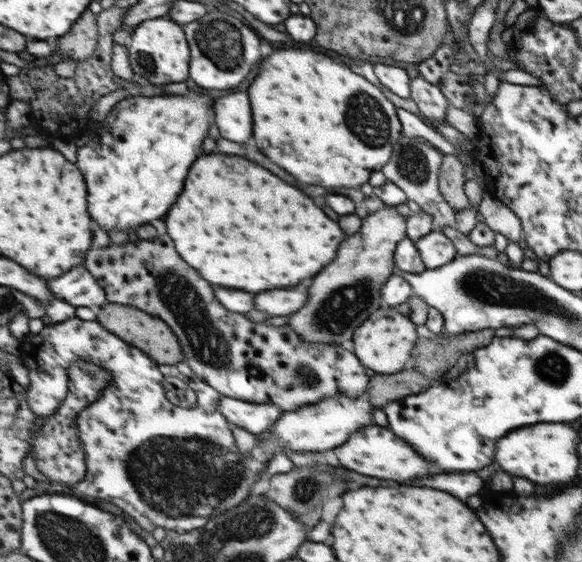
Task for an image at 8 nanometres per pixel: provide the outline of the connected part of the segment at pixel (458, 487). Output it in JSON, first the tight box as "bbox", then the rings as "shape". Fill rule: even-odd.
{"bbox":[410,473,482,499],"shape":[[[452,473],[452,475],[432,475],[424,481],[412,481],[410,485],[414,487],[430,487],[430,489],[440,489],[450,493],[452,497],[466,499],[468,495],[476,495],[482,487],[482,481],[476,473]]]}

